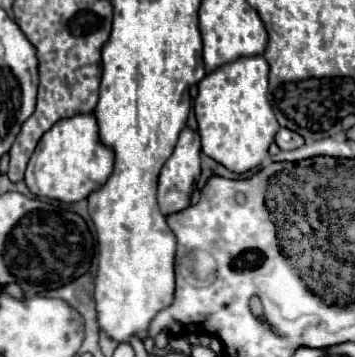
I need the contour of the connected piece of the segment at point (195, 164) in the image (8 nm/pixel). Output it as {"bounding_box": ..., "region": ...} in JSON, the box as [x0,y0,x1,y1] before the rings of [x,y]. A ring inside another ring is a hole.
{"bounding_box":[157,127,201,215],"region":[[[185,127],[173,149],[173,155],[165,161],[159,175],[157,203],[163,215],[177,213],[189,205],[195,189],[195,179],[201,175],[201,137],[195,129]]]}

